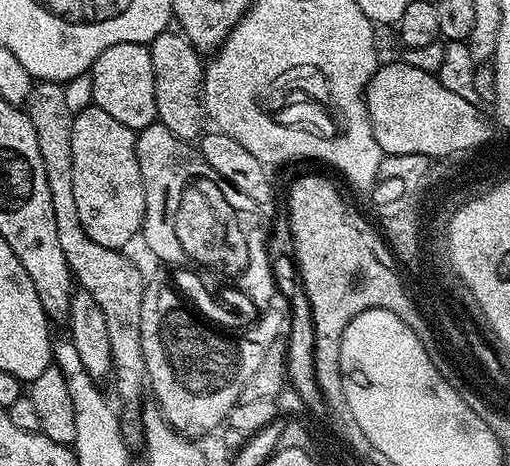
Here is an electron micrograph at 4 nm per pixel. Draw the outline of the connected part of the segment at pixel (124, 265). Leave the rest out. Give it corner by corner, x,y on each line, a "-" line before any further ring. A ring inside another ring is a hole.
41,81
32,86
25,110
36,130
41,159
44,162
46,180
53,202
53,217
56,218
57,237
61,251
65,254
72,278
84,291
92,294
105,315
108,326
109,347
111,349
111,369
115,379
115,391
127,403
135,403
145,395
147,370
141,349
140,315
141,301
146,287
145,275
140,269
118,251
98,245
85,233
78,216
77,203
73,194
72,175
72,121
74,112
66,104
62,84

